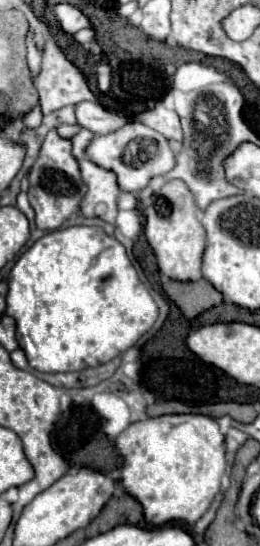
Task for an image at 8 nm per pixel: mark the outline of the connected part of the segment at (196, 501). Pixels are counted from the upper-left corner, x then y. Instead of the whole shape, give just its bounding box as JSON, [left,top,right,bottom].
[117,413,225,525]

